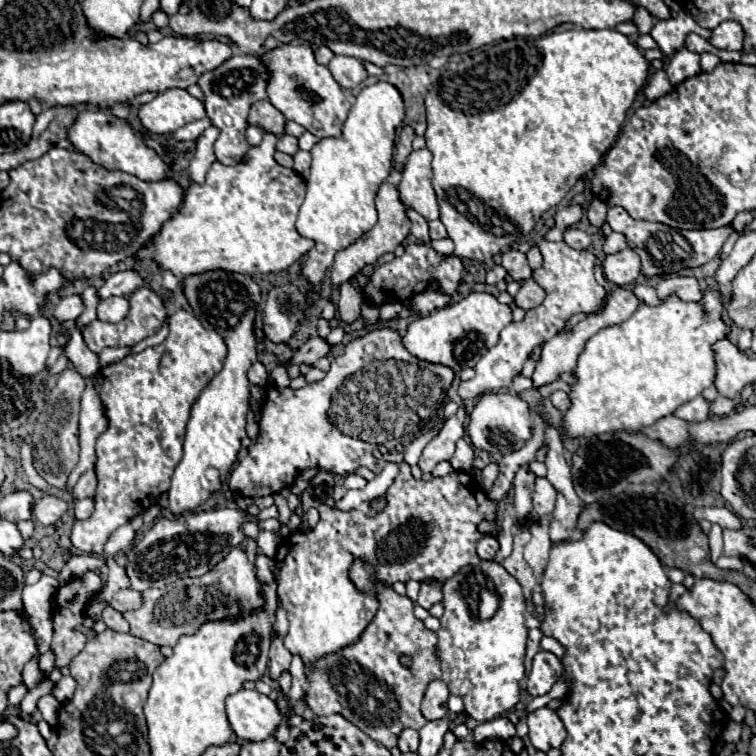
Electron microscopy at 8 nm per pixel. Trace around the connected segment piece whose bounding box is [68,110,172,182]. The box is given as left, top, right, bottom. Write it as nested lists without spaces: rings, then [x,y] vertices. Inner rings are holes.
[[[84,110],[80,112],[78,120],[70,128],[68,138],[72,140],[74,148],[86,154],[92,162],[104,166],[106,170],[122,170],[146,182],[160,182],[164,178],[172,178],[170,166],[144,142],[140,132],[132,130],[126,120],[112,116],[108,110]]]

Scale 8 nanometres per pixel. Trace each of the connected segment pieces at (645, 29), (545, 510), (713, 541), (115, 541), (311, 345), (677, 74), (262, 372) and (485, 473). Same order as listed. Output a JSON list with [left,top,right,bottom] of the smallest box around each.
[[632,6,654,34],[532,478,556,516],[708,524,723,562],[104,516,142,560],[290,336,334,364],[666,50,702,86],[248,362,268,386],[482,463,499,490]]

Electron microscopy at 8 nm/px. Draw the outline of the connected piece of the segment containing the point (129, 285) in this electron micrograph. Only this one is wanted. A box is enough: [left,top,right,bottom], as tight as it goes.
[98,270,142,300]

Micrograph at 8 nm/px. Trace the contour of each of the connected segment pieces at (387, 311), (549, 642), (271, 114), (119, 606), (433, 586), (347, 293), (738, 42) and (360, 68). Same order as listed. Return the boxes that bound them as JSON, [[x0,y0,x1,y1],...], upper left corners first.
[[380,304,402,320],[541,636,566,658],[248,100,286,136],[110,588,142,612],[416,582,442,610],[338,282,364,322],[710,20,744,50],[328,56,368,90]]

